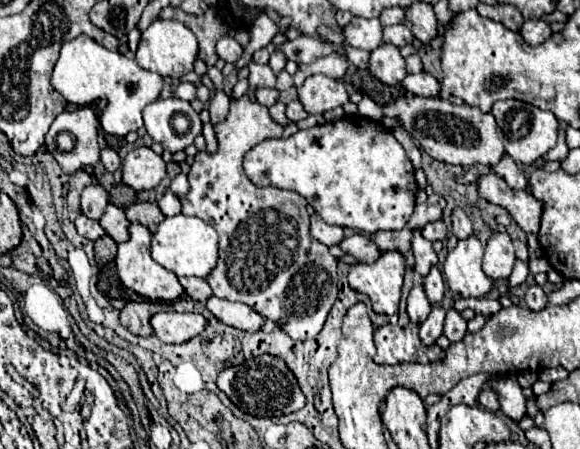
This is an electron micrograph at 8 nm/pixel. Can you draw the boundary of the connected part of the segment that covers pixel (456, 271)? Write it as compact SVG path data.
M477 236L459 240L455 250L447 254L443 274L449 288L463 298L483 298L495 288L495 282L481 268L483 244Z

